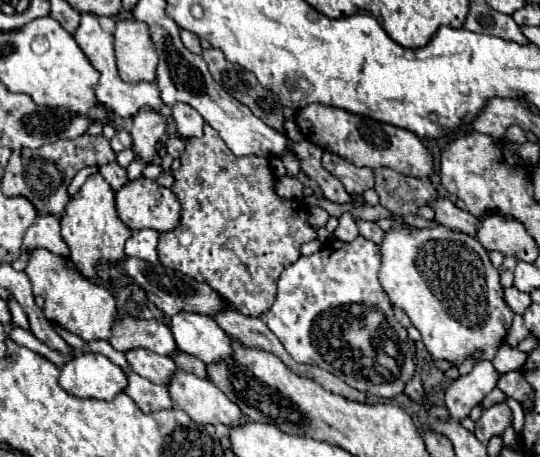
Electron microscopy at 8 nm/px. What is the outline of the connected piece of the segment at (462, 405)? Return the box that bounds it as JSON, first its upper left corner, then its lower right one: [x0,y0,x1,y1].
[445,360,503,420]

